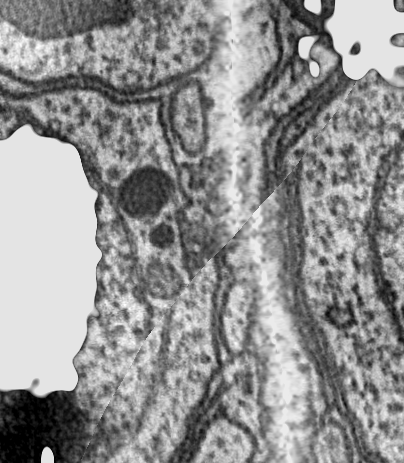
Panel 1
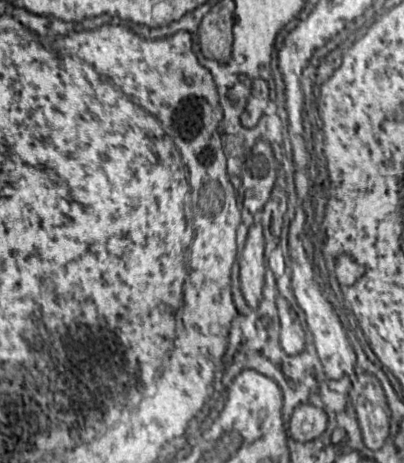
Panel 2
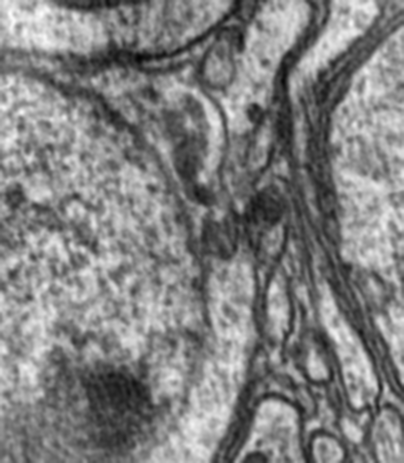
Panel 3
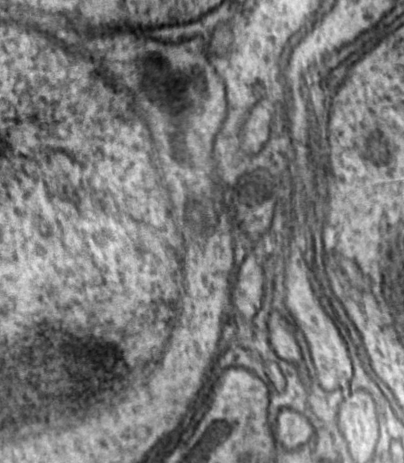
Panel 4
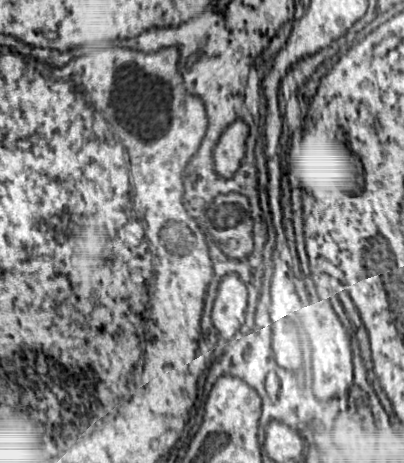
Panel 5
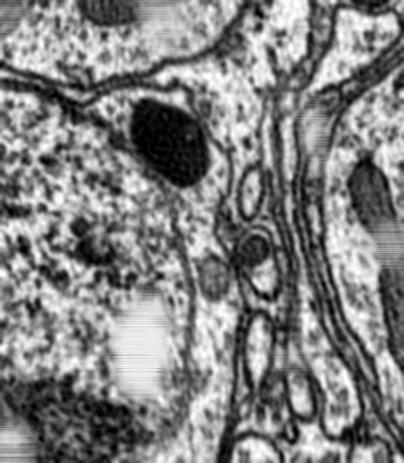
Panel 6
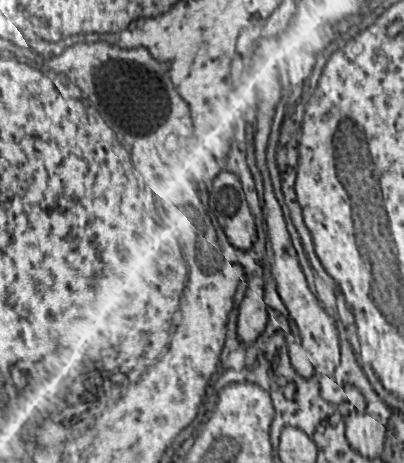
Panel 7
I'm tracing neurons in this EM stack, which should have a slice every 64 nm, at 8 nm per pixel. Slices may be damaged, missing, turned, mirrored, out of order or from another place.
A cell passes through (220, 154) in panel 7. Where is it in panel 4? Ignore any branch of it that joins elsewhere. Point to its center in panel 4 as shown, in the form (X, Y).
(256, 133)

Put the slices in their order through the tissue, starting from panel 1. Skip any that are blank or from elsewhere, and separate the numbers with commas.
1, 2, 3, 4, 5, 6, 7

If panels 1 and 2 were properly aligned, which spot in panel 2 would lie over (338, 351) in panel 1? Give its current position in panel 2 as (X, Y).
(357, 305)

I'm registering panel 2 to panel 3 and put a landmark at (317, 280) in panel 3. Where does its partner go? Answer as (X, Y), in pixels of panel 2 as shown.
(293, 247)

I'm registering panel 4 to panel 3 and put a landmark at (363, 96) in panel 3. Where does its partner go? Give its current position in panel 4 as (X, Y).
(367, 86)

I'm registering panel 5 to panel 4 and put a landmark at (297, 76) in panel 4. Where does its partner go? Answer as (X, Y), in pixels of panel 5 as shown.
(276, 87)

